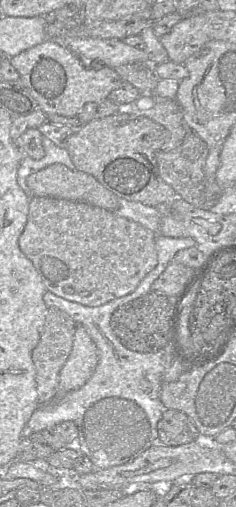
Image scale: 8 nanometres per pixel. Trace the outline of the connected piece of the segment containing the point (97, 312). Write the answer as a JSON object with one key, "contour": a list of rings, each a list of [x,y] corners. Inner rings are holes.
{"contour":[[[156,237],[157,265],[139,283],[136,289],[97,307],[88,307],[66,300],[46,291],[43,300],[48,308],[65,312],[82,326],[98,351],[98,362],[88,381],[79,389],[67,393],[61,400],[41,404],[23,430],[23,437],[51,428],[65,421],[72,421],[78,428],[77,450],[87,456],[95,470],[105,470],[133,461],[150,447],[158,444],[157,425],[166,410],[160,401],[163,354],[138,353],[124,347],[114,334],[110,319],[120,306],[151,291],[153,282],[172,262],[174,255],[183,249],[196,246],[192,238]]]}

